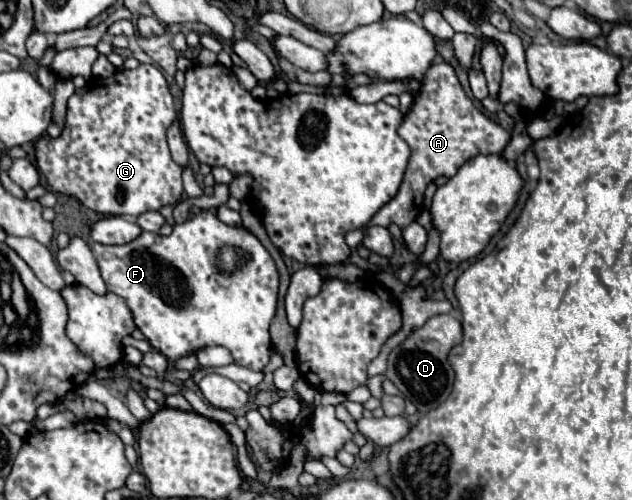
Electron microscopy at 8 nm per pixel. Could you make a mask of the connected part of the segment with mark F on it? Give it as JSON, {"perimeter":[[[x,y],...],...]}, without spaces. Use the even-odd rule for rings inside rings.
{"perimeter":[[[201,211],[199,215],[187,219],[181,225],[173,227],[171,235],[159,233],[141,233],[137,239],[125,245],[101,245],[91,243],[95,261],[99,265],[101,277],[107,285],[107,291],[123,297],[133,311],[135,325],[147,337],[151,347],[163,353],[169,361],[177,361],[189,353],[197,353],[205,347],[221,345],[231,351],[237,365],[263,371],[269,363],[273,349],[271,349],[271,335],[269,325],[277,313],[277,289],[279,289],[279,275],[275,261],[267,253],[267,249],[259,243],[259,239],[249,233],[245,227],[231,227],[219,221],[211,211]],[[223,245],[237,245],[251,255],[251,261],[237,269],[231,275],[219,273],[215,269],[215,253]]]}

